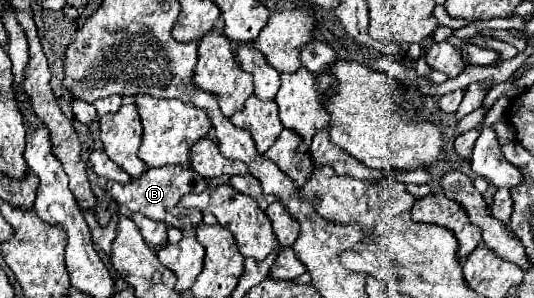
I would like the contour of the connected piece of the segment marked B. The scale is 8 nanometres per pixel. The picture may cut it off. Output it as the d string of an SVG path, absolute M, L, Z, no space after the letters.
M185 166L151 168L143 176L135 178L135 182L129 182L129 184L119 184L119 182L107 180L107 192L115 202L121 204L123 212L127 212L127 214L141 212L143 216L147 216L151 220L165 222L167 226L175 226L179 230L193 230L203 220L203 214L199 210L183 210L183 208L179 208L177 206L179 196L183 196L187 192L203 192L205 188L207 188L205 180L199 174L195 174L191 168L185 168Z

